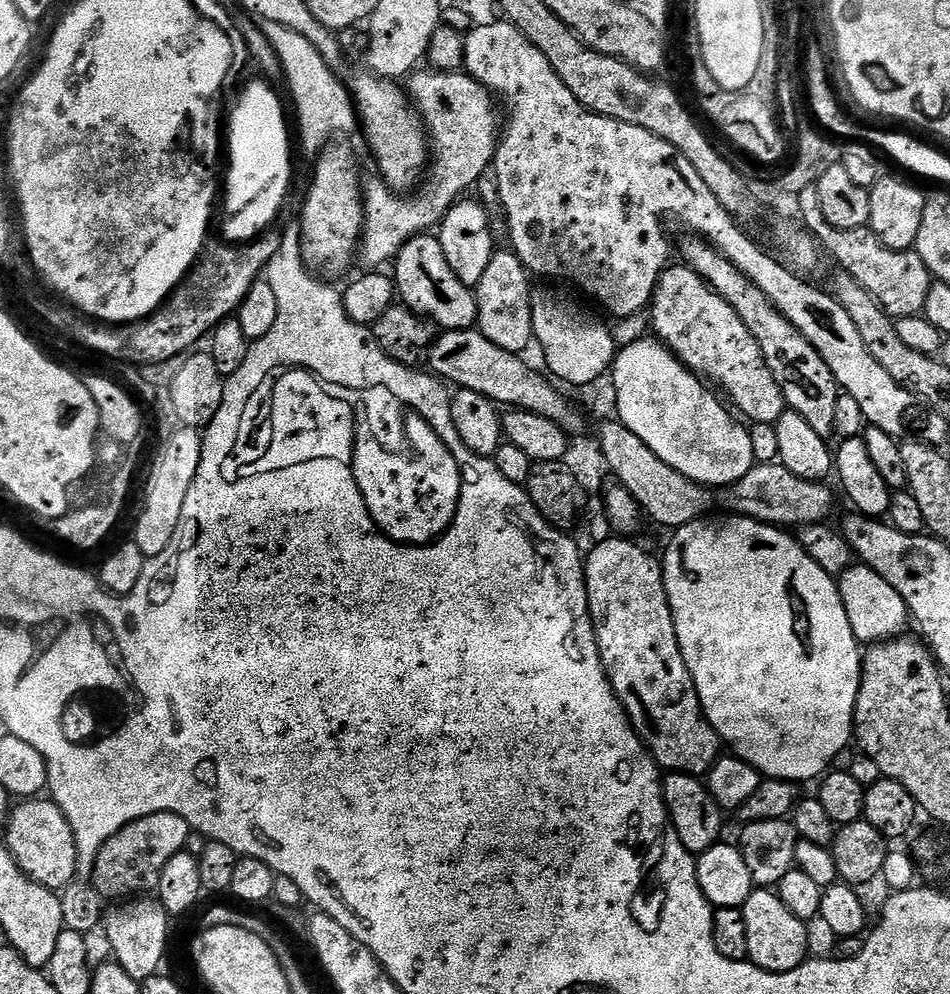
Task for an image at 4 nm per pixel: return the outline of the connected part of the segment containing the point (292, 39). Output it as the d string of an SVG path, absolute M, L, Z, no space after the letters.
M277 24L264 28L266 38L274 46L280 65L284 68L284 80L292 91L292 100L296 103L296 116L300 119L300 140L308 152L320 154L333 143L335 136L344 136L347 132L357 131L358 117L356 105L349 89L336 77L337 73L324 61L322 54L302 34Z

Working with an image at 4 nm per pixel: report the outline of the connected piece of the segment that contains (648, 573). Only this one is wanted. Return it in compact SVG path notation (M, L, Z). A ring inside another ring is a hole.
M611 538L595 545L591 549L593 552L589 556L587 553L584 560L588 613L592 615L600 661L628 721L657 765L668 772L685 772L704 778L722 755L722 741L714 726L704 717L698 690L684 661L666 594L661 561L657 557L655 560L646 549L639 548L636 542L632 538Z

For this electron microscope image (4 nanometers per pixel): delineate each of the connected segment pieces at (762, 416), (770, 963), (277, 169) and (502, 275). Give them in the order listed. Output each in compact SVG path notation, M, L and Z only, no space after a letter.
M669 267L656 281L656 292L652 296L650 305L650 313L652 312L650 328L651 331L652 328L656 331L653 332L655 339L666 345L667 348L671 348L672 353L690 371L705 381L711 382L725 397L728 395L736 403L735 411L745 421L752 424L775 424L779 416L786 410L784 395L778 382L774 382L774 374L770 374L770 370L762 358L762 350L758 346L758 342L754 342L750 330L746 330L746 326L738 318L738 314L734 314L734 306L730 306L730 302L722 299L692 268L679 267Z
M753 890L743 906L746 918L746 939L750 942L748 960L763 972L789 972L809 959L808 928L805 921L794 918L780 897L772 890Z
M249 81L232 114L226 132L230 170L226 180L226 218L222 234L230 244L255 239L281 210L292 174L290 144L284 110L267 81Z
M497 250L490 258L490 266L486 266L486 274L482 274L482 282L475 286L478 314L476 324L478 330L494 346L502 346L502 350L524 354L528 343L533 343L532 335L532 293L534 284L530 273L516 253L511 250Z

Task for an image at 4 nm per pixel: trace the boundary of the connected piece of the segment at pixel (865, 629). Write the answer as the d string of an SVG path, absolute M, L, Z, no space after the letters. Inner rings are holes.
M859 562L853 563L838 577L842 606L846 606L846 618L850 618L850 630L854 630L861 645L871 646L881 640L893 639L905 631L910 624L910 613L902 594L886 582L874 569Z

